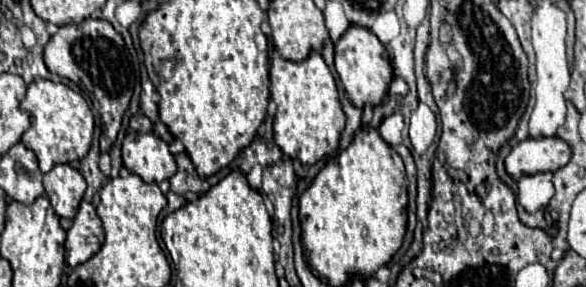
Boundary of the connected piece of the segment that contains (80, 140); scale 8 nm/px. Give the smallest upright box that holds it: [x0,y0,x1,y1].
[20,80,94,172]

